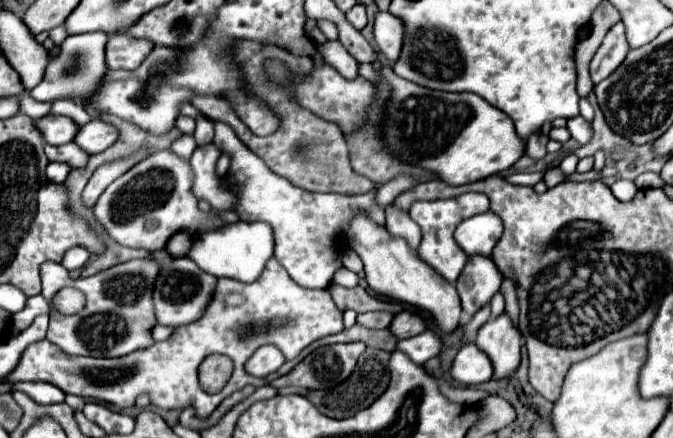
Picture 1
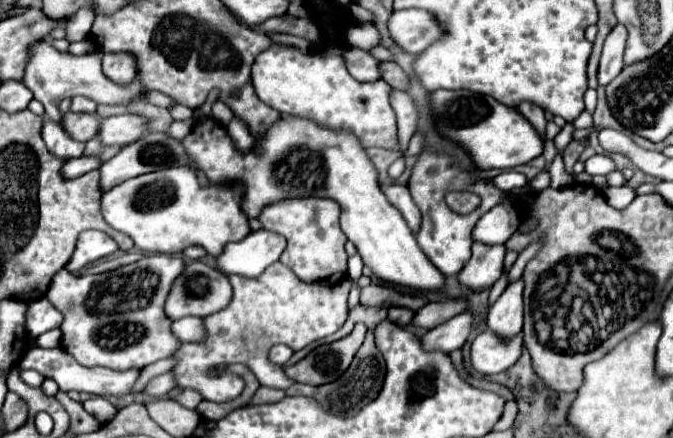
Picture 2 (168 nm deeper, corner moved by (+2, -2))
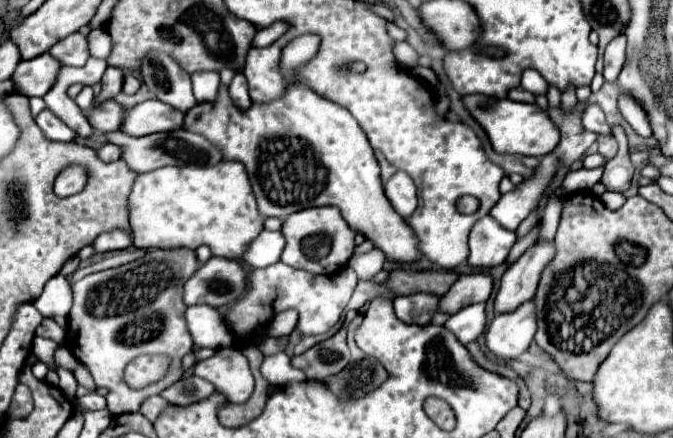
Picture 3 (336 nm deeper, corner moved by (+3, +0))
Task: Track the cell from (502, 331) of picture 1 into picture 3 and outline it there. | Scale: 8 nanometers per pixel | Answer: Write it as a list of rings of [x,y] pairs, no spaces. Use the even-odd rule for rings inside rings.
[[[540,240],[538,244],[530,246],[502,276],[502,284],[494,300],[496,312],[512,312],[528,298],[534,298],[540,274],[554,256],[554,240]]]

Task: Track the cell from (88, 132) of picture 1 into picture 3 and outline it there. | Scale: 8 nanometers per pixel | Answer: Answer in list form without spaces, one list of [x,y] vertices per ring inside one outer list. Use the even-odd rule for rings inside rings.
[[[146,100],[126,112],[122,130],[130,136],[144,136],[154,132],[172,132],[180,128],[182,122],[184,112],[178,112],[160,100]]]

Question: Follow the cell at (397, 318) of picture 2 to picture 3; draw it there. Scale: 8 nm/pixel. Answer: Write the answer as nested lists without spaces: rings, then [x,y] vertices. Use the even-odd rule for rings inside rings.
[[[430,292],[410,294],[410,296],[396,296],[394,298],[394,310],[396,316],[406,324],[428,324],[432,314],[436,312],[440,302],[440,296],[434,296]]]

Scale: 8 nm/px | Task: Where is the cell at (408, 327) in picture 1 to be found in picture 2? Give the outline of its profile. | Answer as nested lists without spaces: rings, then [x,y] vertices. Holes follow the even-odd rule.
[[[449,300],[449,302],[429,302],[423,308],[419,308],[411,320],[413,326],[419,328],[435,328],[441,322],[453,318],[455,314],[465,310],[465,302],[463,300]]]

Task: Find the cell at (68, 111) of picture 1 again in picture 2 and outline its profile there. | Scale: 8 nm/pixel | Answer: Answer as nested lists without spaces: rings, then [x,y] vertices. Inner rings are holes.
[[[73,98],[71,100],[71,106],[69,106],[71,112],[85,112],[85,114],[95,112],[95,108],[97,106],[93,102],[89,102],[89,98]]]

